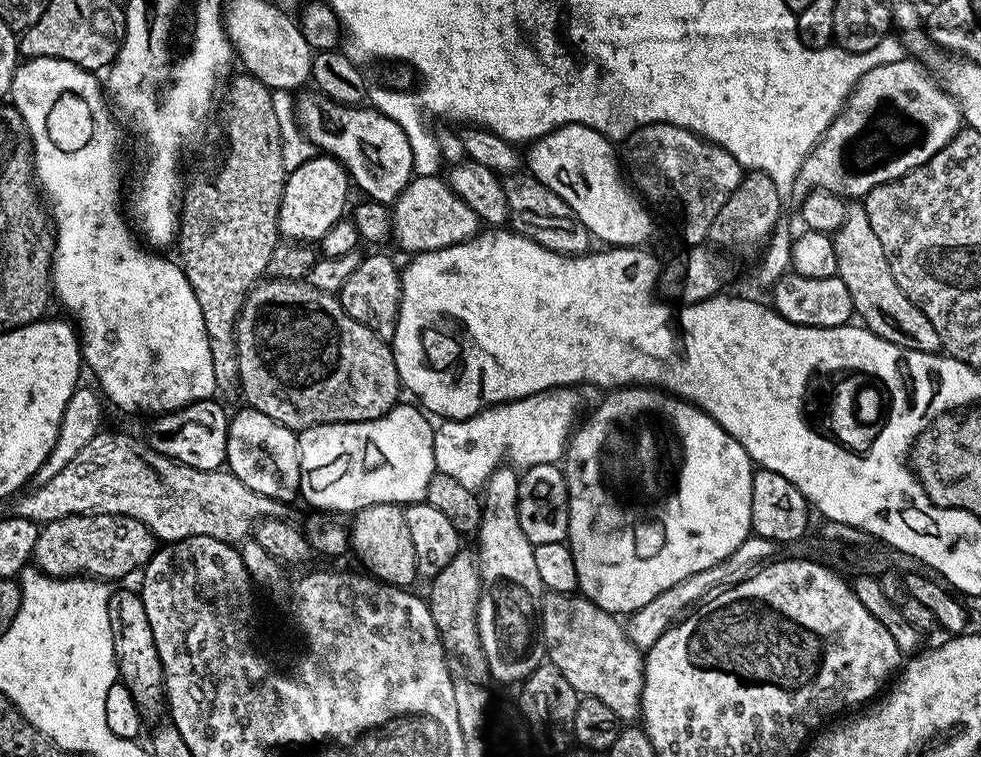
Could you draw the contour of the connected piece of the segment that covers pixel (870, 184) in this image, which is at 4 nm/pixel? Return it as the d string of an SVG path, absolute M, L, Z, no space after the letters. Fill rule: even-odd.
M902 58L898 62L886 62L884 66L877 66L869 73L860 73L860 80L856 83L854 91L848 95L848 101L840 109L840 113L836 115L834 122L830 122L830 126L824 132L821 140L816 143L815 150L808 155L806 162L802 162L802 170L796 175L795 191L800 192L800 194L807 194L818 188L825 188L828 192L835 192L841 198L862 198L870 190L874 190L874 186L882 186L882 182L897 180L898 177L906 175L910 170L925 164L934 154L938 154L938 150L942 150L942 146L946 146L946 142L953 140L957 132L960 131L962 117L956 100L935 79L932 81L928 76L932 77L929 69L916 58Z

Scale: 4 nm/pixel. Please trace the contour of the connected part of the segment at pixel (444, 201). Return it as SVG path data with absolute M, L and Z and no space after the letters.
M439 175L413 178L391 209L394 244L407 254L442 250L451 244L471 240L482 228L482 221L476 217L474 210L470 210L470 206L454 194L447 179Z

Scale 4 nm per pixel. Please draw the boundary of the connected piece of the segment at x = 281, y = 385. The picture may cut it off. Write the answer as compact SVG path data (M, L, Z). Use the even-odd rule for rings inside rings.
M261 279L240 311L236 345L240 390L247 407L264 412L297 434L316 424L345 424L385 416L401 399L402 385L391 343L350 318L333 293L314 290L304 280Z

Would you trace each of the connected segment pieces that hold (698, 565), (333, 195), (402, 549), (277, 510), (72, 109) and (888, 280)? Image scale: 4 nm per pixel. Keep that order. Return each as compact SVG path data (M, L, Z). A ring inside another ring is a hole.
M629 386L609 391L608 396L592 412L588 421L581 423L568 437L568 446L564 449L562 467L568 483L568 538L574 554L574 566L578 570L579 591L593 600L599 608L613 614L631 614L642 606L649 604L662 590L670 590L670 586L678 586L686 578L698 574L702 570L710 570L718 562L722 562L752 532L752 474L754 465L746 450L710 414L688 400L673 396L659 388L651 386Z
M316 154L313 160L302 161L293 172L291 169L284 181L278 214L281 237L301 242L319 242L326 230L330 230L330 226L334 226L334 222L345 215L349 207L348 188L350 189L348 171L327 154Z
M371 504L350 520L350 552L364 563L363 571L375 579L407 589L418 580L414 542L406 527L404 508L398 504Z
M102 430L98 433L94 442L89 442L59 474L50 478L50 482L33 487L33 492L25 491L17 495L14 500L15 515L35 520L41 526L67 516L87 516L89 512L129 516L145 524L160 542L185 540L191 536L209 536L229 542L240 542L245 539L243 536L248 531L248 535L253 531L257 522L285 515L285 501L266 498L266 494L250 490L250 486L246 486L232 472L198 470L194 466L171 460L169 456L153 452L147 446L139 448L130 437L123 436L120 432L108 431Z
M58 58L25 59L17 67L12 79L10 103L13 108L18 110L18 114L22 114L28 127L28 133L32 139L34 179L50 209L50 219L56 234L56 254L52 260L52 290L55 299L61 300L65 310L72 312L71 319L78 325L83 363L86 365L87 371L89 368L96 375L97 382L95 381L95 383L111 407L113 404L114 407L121 408L124 412L152 412L151 414L177 412L188 404L199 400L210 400L217 395L214 382L214 361L210 359L210 338L206 334L206 322L202 322L202 309L198 306L198 298L194 298L194 290L190 286L183 268L175 259L167 260L159 251L149 251L147 247L140 248L141 241L138 239L133 225L129 221L128 225L124 221L123 214L120 213L120 164L116 161L116 147L120 144L120 132L116 129L118 120L110 107L109 97L106 95L101 81L99 84L96 79L98 79L97 73L88 72L74 62L66 62Z
M852 202L847 205L846 218L842 226L832 236L834 254L838 254L836 275L846 282L846 290L850 290L852 307L857 317L861 316L863 327L868 328L878 338L886 342L894 342L894 346L904 350L919 352L941 351L938 330L930 326L930 318L906 298L902 286L894 282L894 270L890 270L890 262L886 262L886 250L882 250L882 242L878 234L870 226L870 218L866 218L863 203Z

